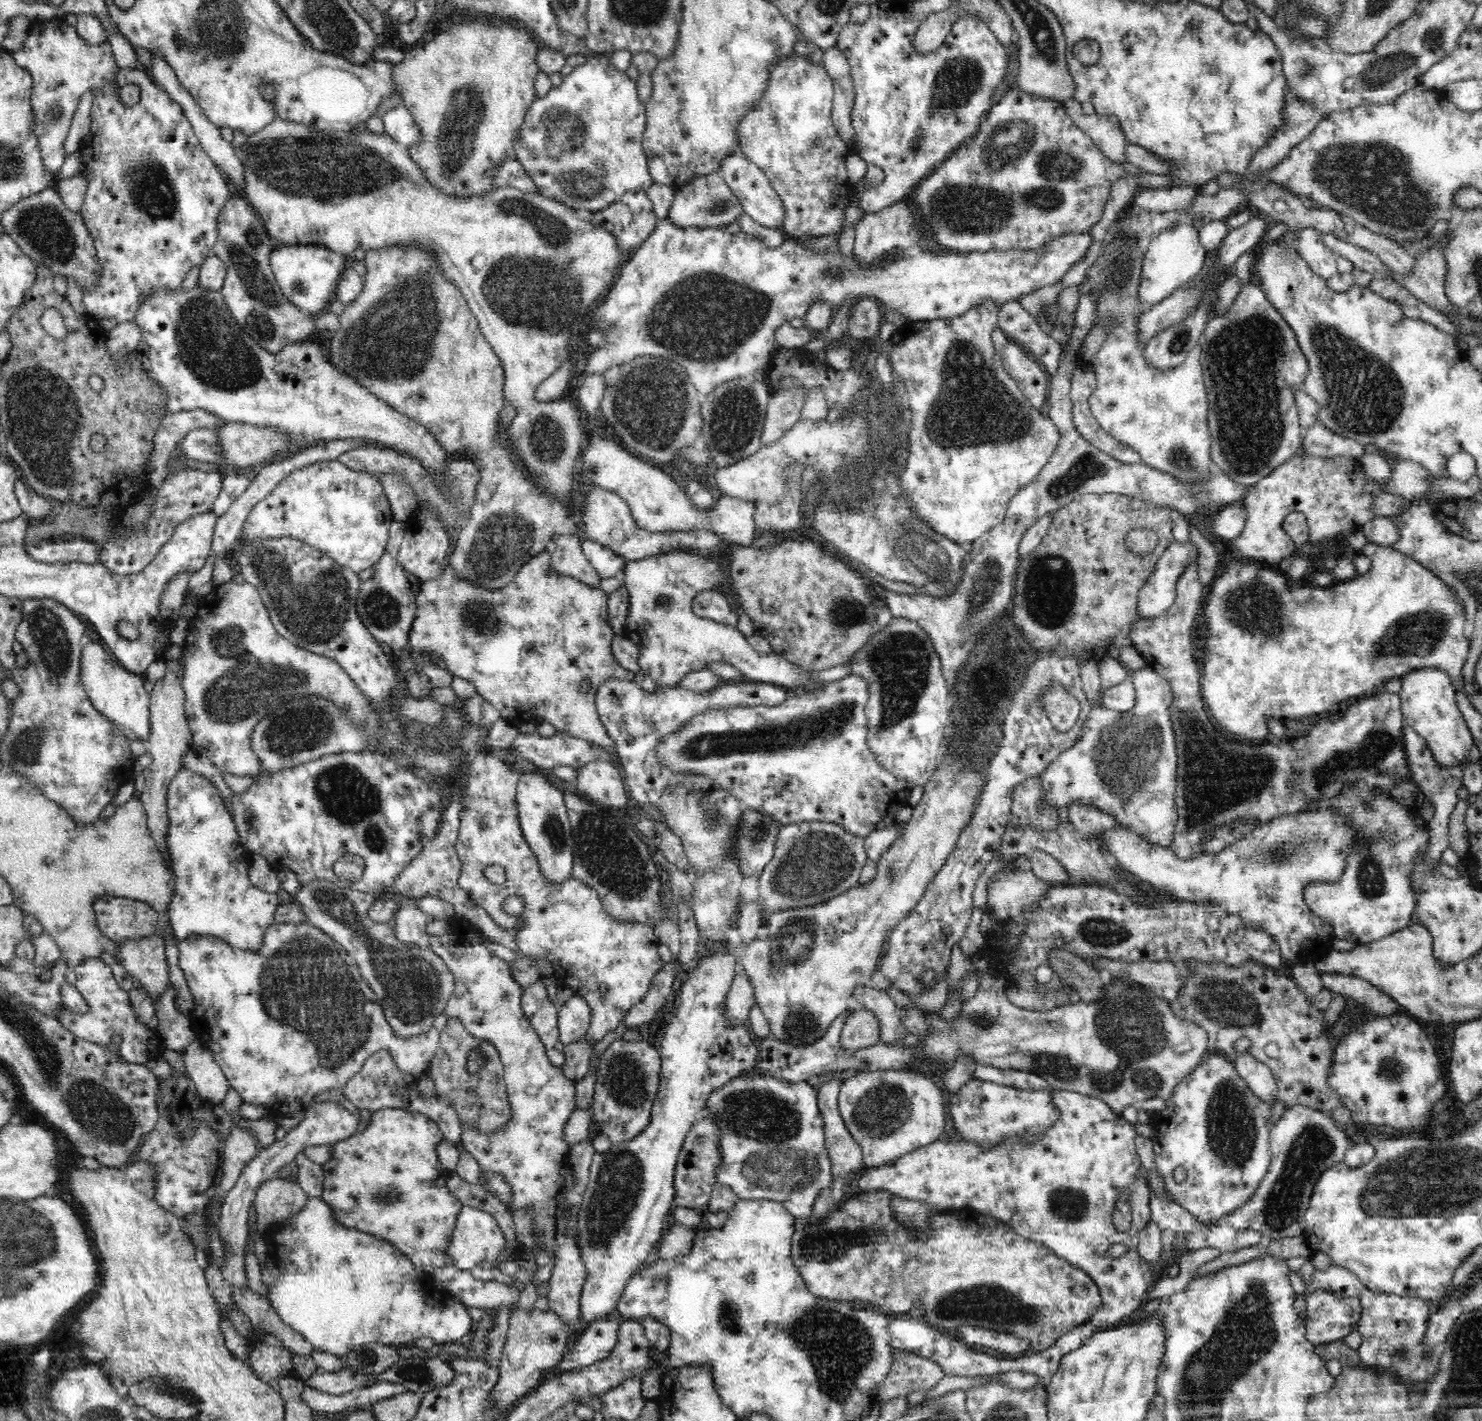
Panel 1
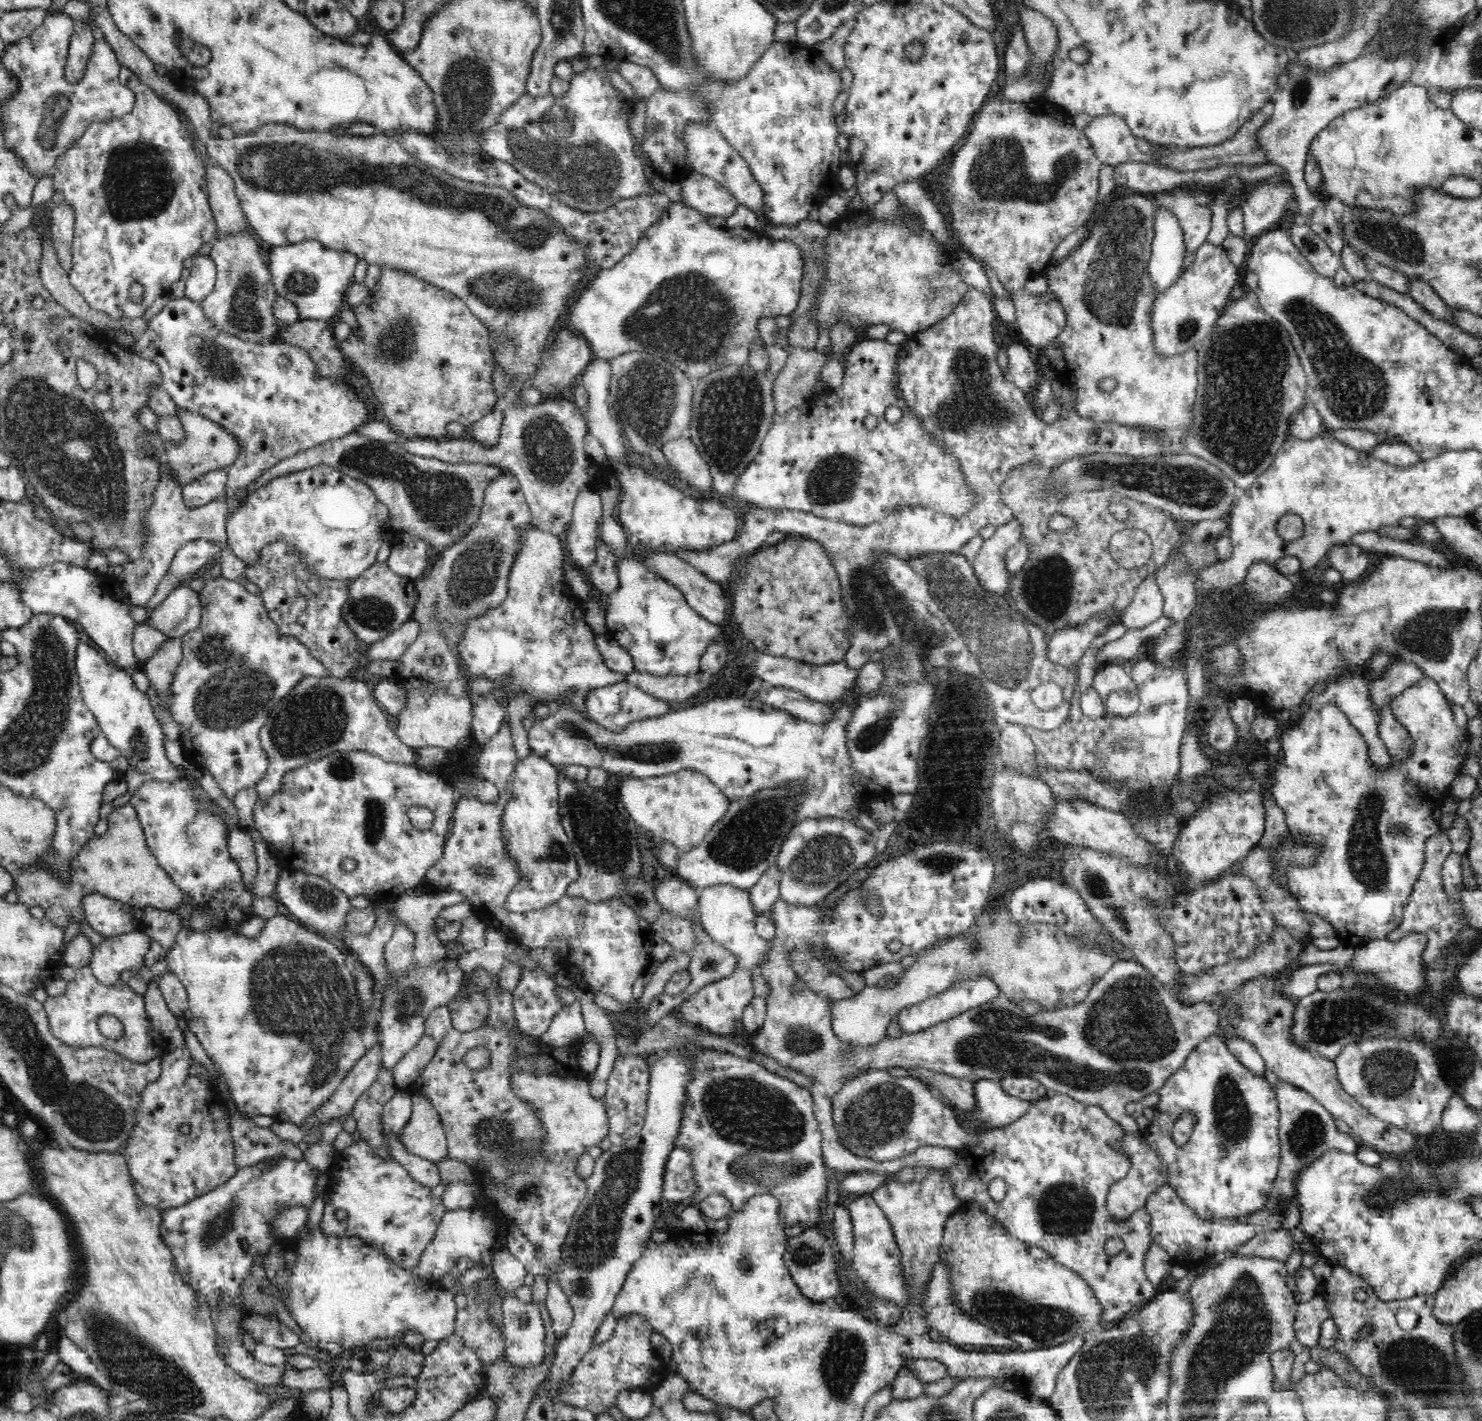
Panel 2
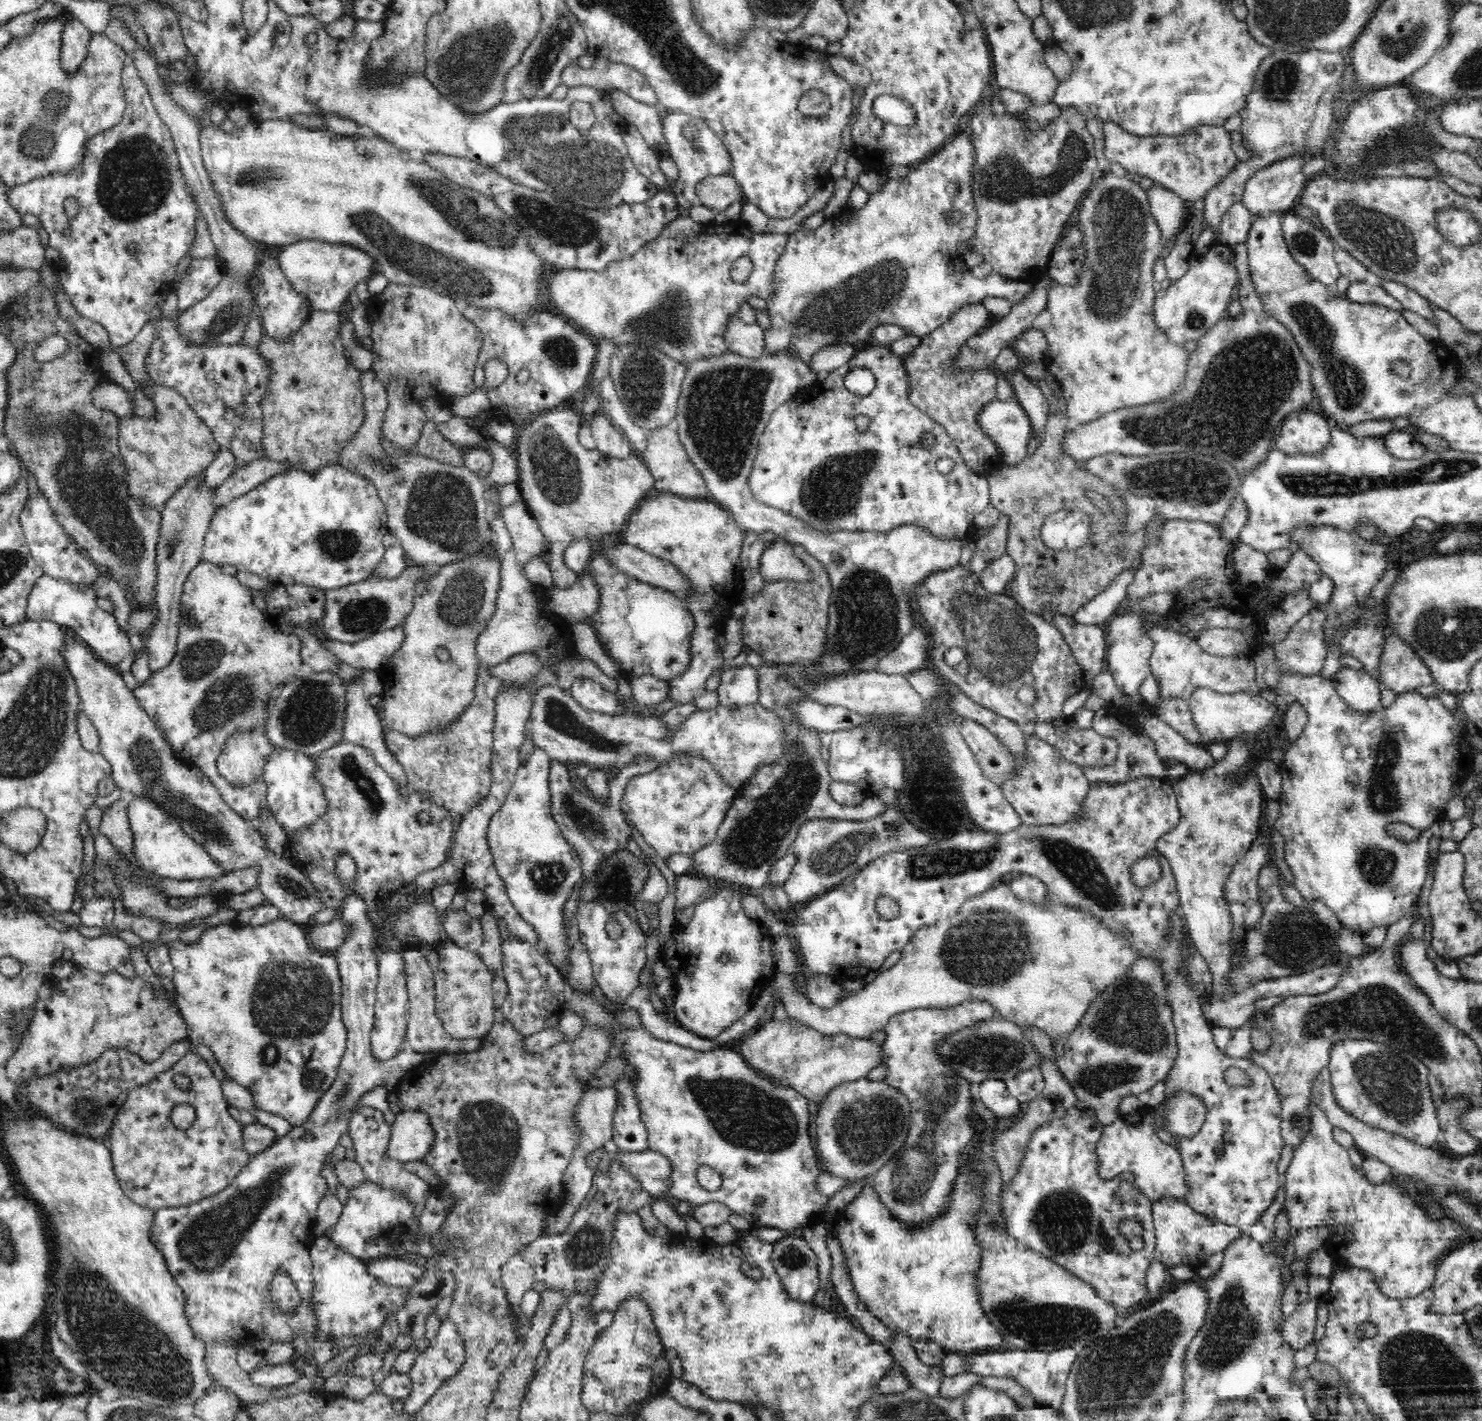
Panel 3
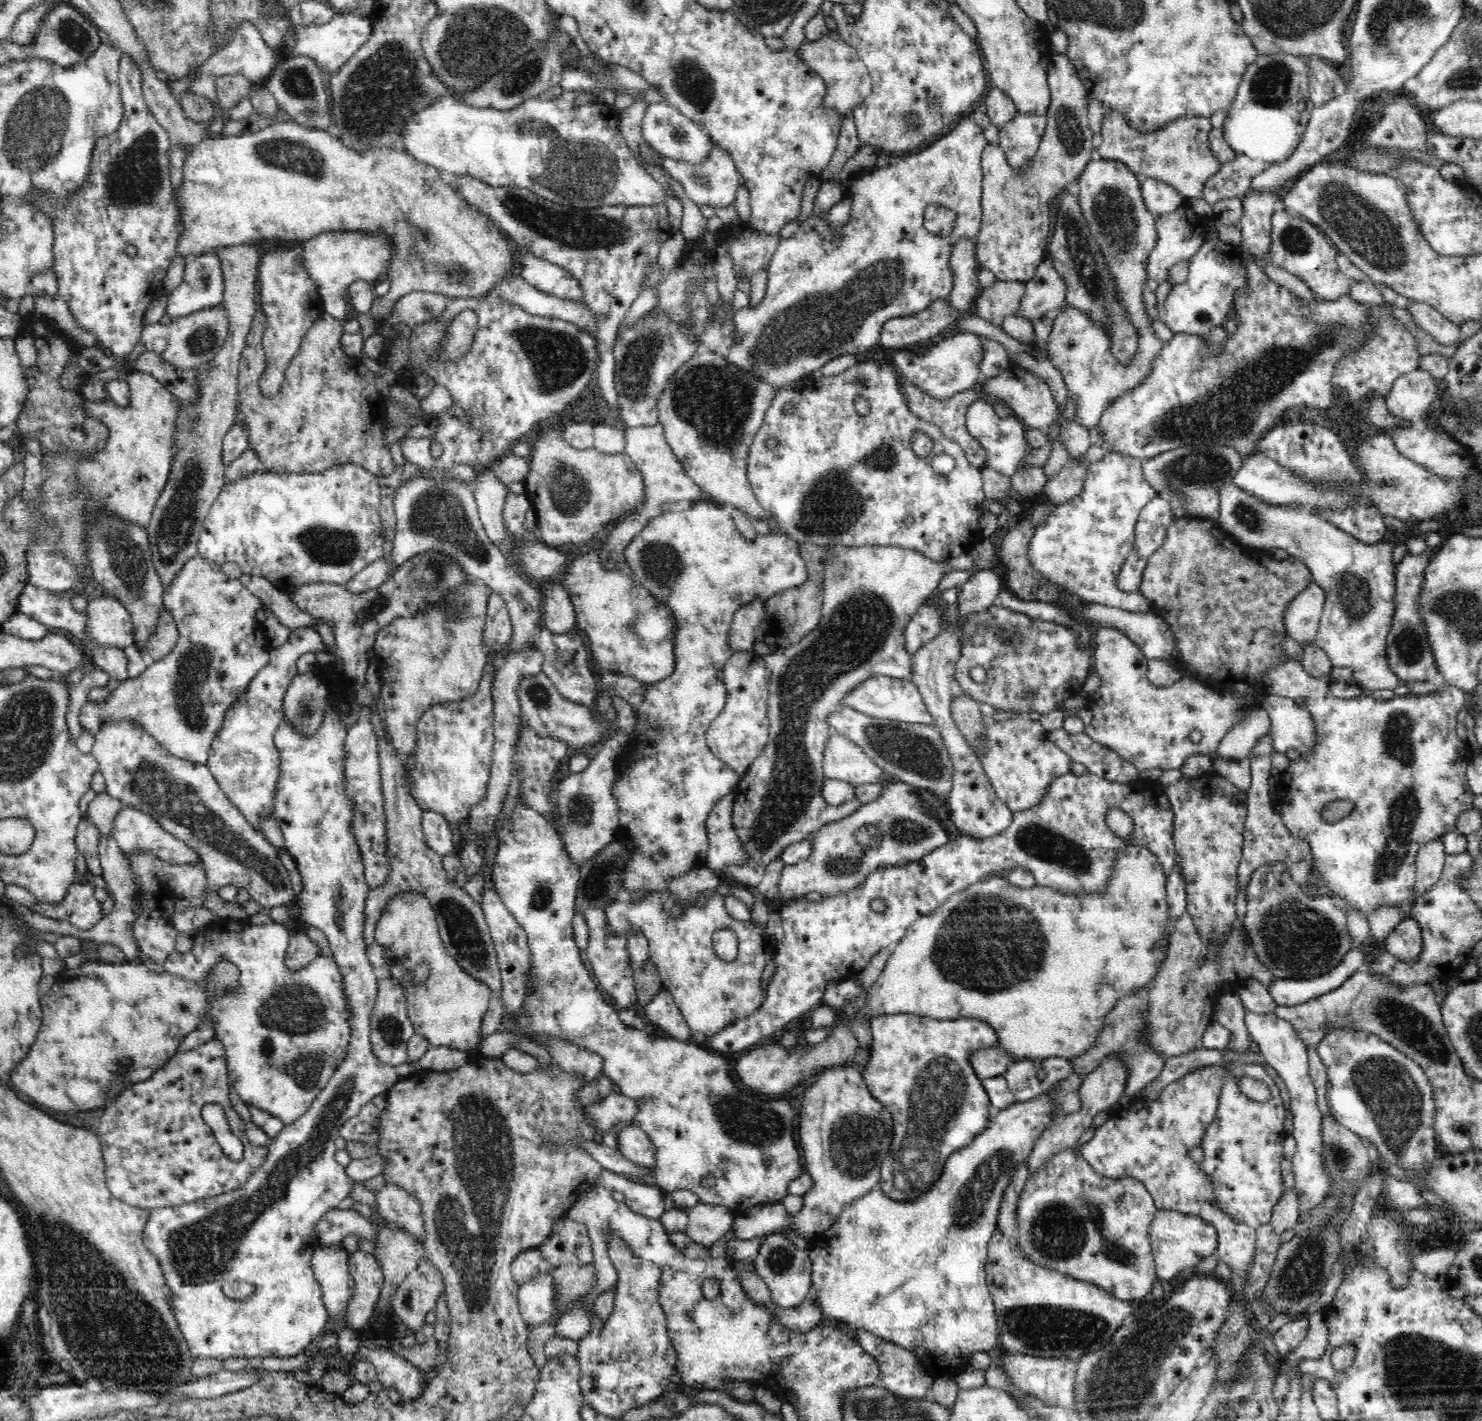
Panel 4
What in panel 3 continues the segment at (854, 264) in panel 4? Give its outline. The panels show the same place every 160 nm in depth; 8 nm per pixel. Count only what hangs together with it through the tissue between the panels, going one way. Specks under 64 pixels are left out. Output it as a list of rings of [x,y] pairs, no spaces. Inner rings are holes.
[[[963,127],[957,136],[954,136],[950,142],[946,142],[942,149],[938,150],[930,160],[924,160],[920,162],[918,166],[912,167],[909,170],[908,176],[904,180],[898,180],[898,178],[888,178],[888,182],[874,194],[870,194],[870,200],[858,210],[850,212],[850,219],[846,222],[838,221],[836,218],[824,220],[824,222],[815,229],[802,229],[798,232],[793,232],[789,235],[786,250],[780,254],[778,258],[778,264],[774,269],[773,285],[771,286],[771,293],[769,297],[765,298],[767,314],[770,316],[770,328],[766,328],[764,331],[765,336],[765,354],[772,355],[778,354],[778,352],[784,352],[789,350],[793,352],[795,356],[799,356],[799,359],[808,363],[816,352],[820,352],[820,348],[824,346],[832,346],[834,344],[862,344],[866,340],[872,338],[872,332],[874,328],[878,328],[880,324],[898,324],[902,326],[905,334],[916,335],[922,338],[929,335],[930,332],[934,332],[935,328],[941,327],[949,318],[953,312],[956,312],[959,308],[962,308],[963,304],[968,303],[980,303],[984,297],[998,297],[1008,299],[1013,305],[1019,300],[1025,299],[1025,296],[1029,293],[1029,290],[1033,287],[1033,282],[1024,280],[1012,280],[1011,278],[1004,278],[995,271],[992,271],[986,278],[980,280],[970,272],[970,268],[965,264],[964,258],[959,256],[958,246],[965,242],[968,244],[970,238],[974,238],[976,234],[976,224],[978,222],[978,211],[976,211],[976,203],[974,203],[973,194],[973,176],[972,169],[975,168],[976,163],[976,150],[973,144],[973,129]],[[950,182],[958,183],[960,187],[960,193],[954,197],[950,196],[946,191],[946,186]],[[949,210],[959,210],[961,212],[961,221],[959,223],[952,223],[944,215]]]

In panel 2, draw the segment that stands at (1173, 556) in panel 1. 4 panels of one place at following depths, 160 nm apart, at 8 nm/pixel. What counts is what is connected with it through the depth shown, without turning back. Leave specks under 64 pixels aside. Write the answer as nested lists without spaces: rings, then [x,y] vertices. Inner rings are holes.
[[[1155,572],[1146,576],[1136,590],[1128,608],[1120,614],[1118,622],[1129,629],[1142,629],[1164,616],[1164,597],[1160,592]]]

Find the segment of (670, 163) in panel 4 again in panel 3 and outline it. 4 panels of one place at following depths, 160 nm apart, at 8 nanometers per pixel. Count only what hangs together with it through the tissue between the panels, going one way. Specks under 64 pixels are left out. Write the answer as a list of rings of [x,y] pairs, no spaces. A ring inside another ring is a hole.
[[[611,90],[610,93],[614,110],[628,122],[628,125],[634,125],[638,129],[646,141],[646,145],[660,158],[670,157],[666,137],[664,137],[662,125],[660,125],[661,117],[658,114],[658,105],[642,104],[622,91]],[[732,173],[704,178],[696,186],[695,194],[701,204],[715,212],[726,210],[730,204],[744,200],[741,187]]]

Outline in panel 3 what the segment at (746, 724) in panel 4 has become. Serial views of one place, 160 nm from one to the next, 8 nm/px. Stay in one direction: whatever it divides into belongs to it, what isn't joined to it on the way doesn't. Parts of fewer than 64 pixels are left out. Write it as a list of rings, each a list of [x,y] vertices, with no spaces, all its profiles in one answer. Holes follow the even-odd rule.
[[[748,663],[726,670],[716,690],[719,703],[726,708],[734,708],[734,704],[735,708],[742,708],[758,703],[758,680],[757,670]]]

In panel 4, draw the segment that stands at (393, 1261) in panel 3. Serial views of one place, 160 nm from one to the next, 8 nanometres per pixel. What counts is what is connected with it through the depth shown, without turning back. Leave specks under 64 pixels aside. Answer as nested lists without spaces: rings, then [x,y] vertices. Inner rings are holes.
[[[364,1251],[349,1255],[349,1275],[355,1282],[345,1308],[345,1328],[359,1330],[368,1326],[384,1284],[383,1272],[375,1256]]]

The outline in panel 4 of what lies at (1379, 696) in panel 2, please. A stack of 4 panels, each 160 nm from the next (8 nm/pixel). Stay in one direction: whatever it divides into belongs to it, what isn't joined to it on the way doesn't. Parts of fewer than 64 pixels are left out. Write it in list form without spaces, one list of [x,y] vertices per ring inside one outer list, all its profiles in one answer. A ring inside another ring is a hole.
[[[1430,531],[1423,535],[1426,543],[1424,552],[1414,555],[1405,555],[1396,565],[1396,611],[1393,617],[1392,629],[1386,642],[1386,654],[1390,669],[1398,676],[1400,682],[1406,681],[1437,681],[1440,677],[1436,658],[1428,641],[1425,620],[1421,618],[1419,608],[1420,590],[1424,582],[1424,570],[1430,564],[1431,556],[1444,543],[1444,536],[1438,531]]]

